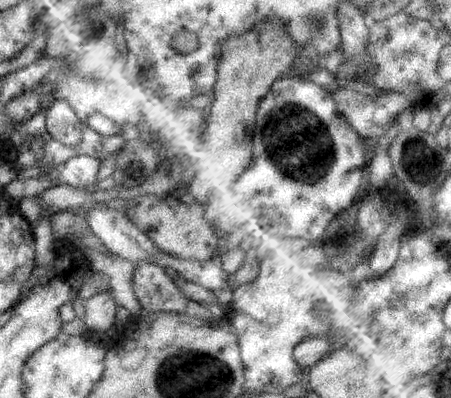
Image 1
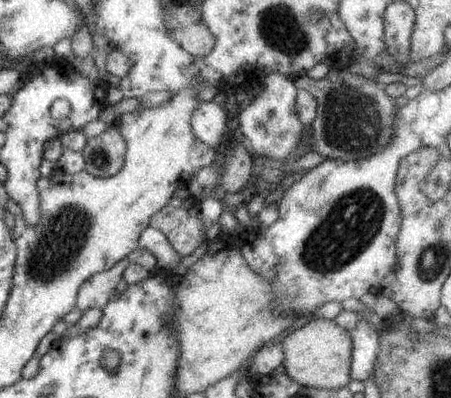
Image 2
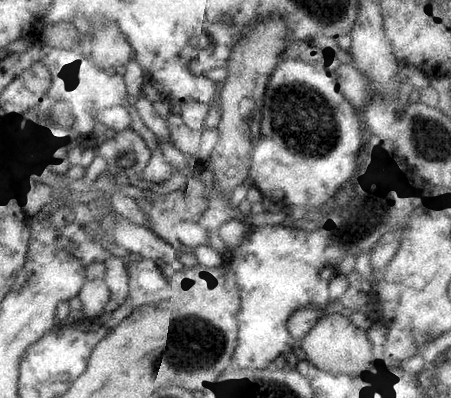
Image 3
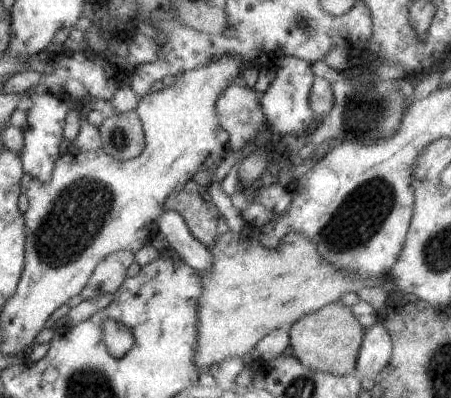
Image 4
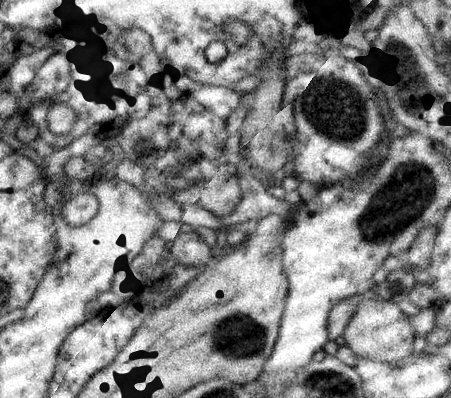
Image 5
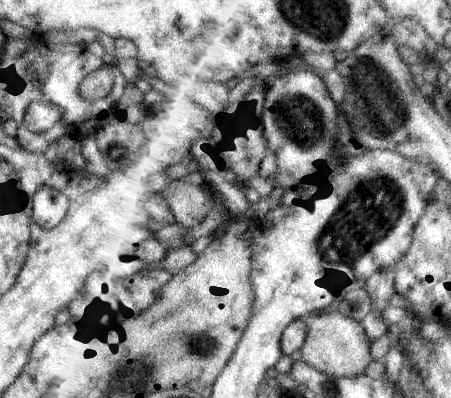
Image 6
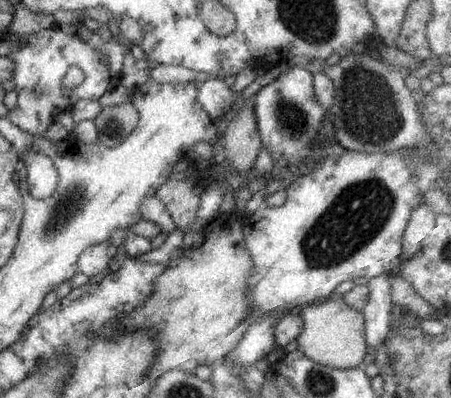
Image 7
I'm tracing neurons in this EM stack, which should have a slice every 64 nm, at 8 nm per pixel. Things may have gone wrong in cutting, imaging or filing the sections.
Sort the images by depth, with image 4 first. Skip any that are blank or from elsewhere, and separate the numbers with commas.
4, 2, 7, 6, 5, 3, 1

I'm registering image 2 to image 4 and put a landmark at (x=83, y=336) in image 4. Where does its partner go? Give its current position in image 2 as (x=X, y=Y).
(x=72, y=355)

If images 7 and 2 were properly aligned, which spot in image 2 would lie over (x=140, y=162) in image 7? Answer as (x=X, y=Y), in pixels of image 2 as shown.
(x=131, y=191)

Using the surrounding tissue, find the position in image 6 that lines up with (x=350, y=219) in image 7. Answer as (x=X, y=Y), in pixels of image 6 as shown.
(x=362, y=214)

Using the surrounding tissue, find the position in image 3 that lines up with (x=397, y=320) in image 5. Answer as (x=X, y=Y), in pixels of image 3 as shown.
(x=355, y=332)

